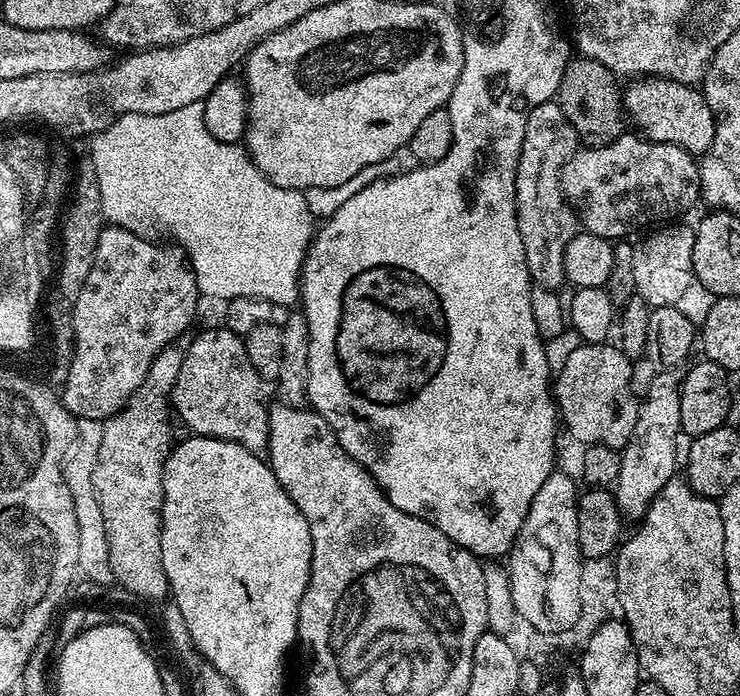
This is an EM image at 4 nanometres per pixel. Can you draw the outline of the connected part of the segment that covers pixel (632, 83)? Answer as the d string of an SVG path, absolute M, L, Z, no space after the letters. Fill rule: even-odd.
M661 76L632 78L627 81L627 84L622 92L624 110L631 127L633 124L636 127L633 129L643 136L645 140L682 146L691 156L697 158L710 150L710 146L714 142L714 134L716 133L716 119L710 110L710 106L705 102L704 93L699 87L667 80Z

